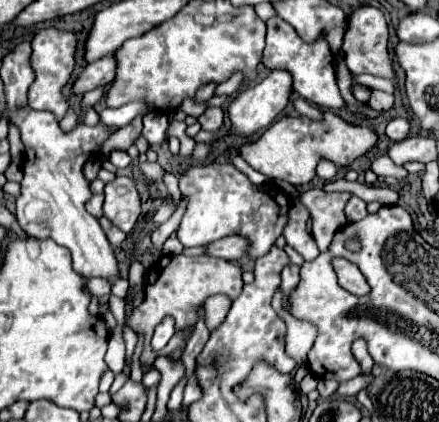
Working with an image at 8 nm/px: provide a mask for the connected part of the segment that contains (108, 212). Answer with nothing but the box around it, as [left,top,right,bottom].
[105,175,141,233]

